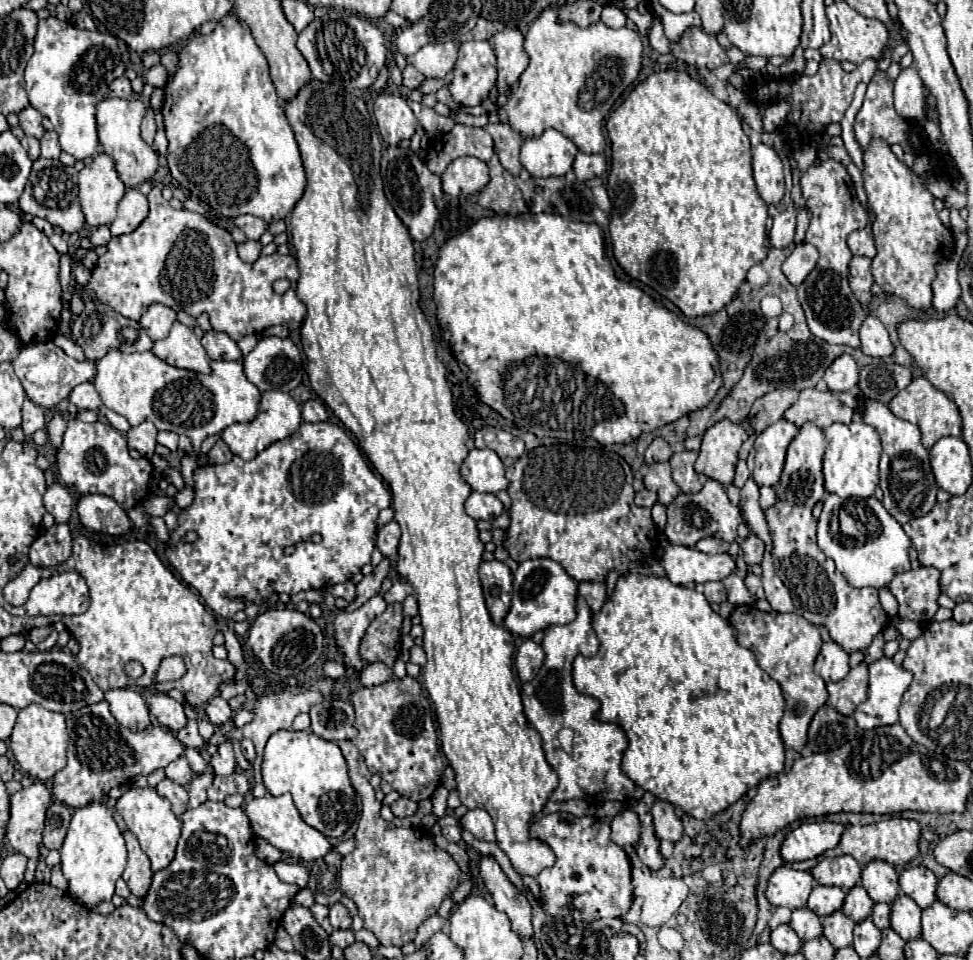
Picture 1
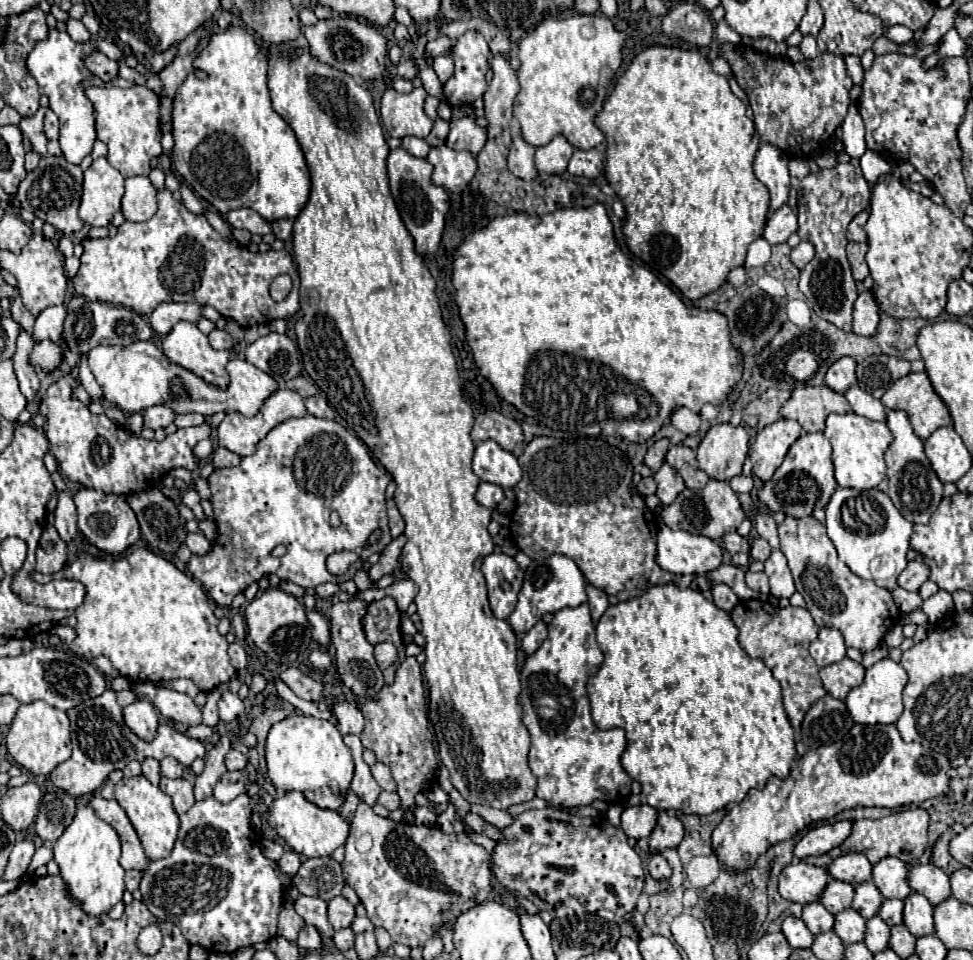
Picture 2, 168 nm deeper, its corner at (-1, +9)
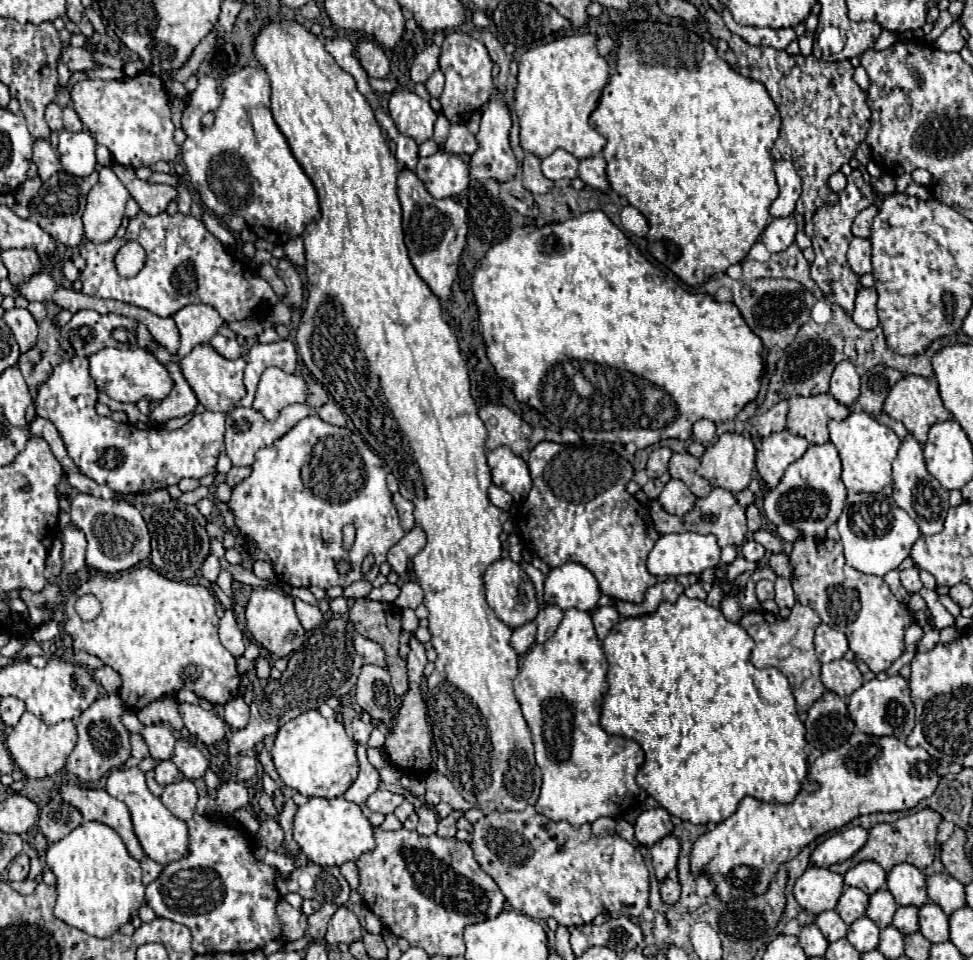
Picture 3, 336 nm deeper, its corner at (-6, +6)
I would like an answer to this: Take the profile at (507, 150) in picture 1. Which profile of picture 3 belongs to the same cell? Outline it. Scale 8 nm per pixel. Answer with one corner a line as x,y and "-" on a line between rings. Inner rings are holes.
525,154
523,160
523,186
533,192
533,194
547,194
555,182
545,178
541,172
541,158
533,156
533,154

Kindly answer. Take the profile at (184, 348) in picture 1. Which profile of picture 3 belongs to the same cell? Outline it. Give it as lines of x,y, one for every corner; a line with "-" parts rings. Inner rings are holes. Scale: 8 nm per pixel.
199,344
199,348
193,348
191,354
181,358
181,370
189,386
193,388
197,400
205,406
205,410
211,412
231,412
239,400
245,398
247,390
243,384
243,370
245,370
245,360
227,360
219,356
209,344

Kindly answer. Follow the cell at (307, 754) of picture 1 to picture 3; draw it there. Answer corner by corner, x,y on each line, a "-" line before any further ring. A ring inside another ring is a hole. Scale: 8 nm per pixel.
309,710
283,724
273,746
273,762
281,780
303,796
341,796
357,778
355,744
337,718
323,718
319,710

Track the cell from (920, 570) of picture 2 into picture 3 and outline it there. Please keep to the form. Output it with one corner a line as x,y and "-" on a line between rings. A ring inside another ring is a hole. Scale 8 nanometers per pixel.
915,566
907,568
907,570
901,570
901,584
903,588
909,592
909,594
915,594
923,588
921,580
919,580
919,570

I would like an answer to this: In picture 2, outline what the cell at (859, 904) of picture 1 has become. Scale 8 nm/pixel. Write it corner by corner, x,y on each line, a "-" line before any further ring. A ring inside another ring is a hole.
864,881
862,885
856,887
856,893
854,893
854,901
852,901
852,907
864,917
874,917
878,913
882,905
882,895
880,891
876,889
876,885
872,881

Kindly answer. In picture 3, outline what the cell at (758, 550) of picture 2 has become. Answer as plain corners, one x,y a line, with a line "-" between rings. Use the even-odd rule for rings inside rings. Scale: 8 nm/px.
779,552
779,554
771,554
769,556
769,566
773,568
773,572
777,576
783,576
783,578
791,578
791,564
789,564
789,556

